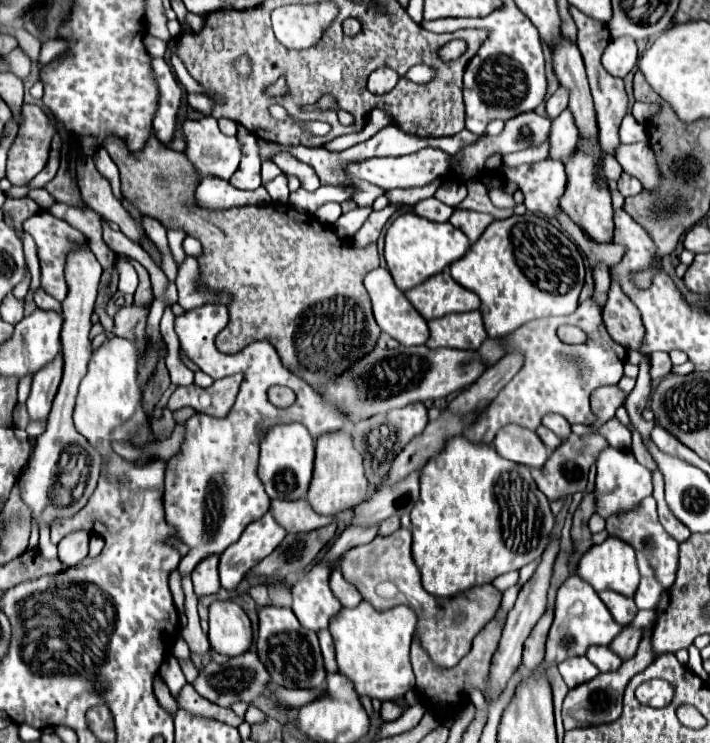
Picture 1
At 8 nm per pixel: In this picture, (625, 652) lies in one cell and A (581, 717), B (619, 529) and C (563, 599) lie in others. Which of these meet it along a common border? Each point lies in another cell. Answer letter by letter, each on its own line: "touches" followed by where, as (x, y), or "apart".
A: touches (635, 651)
B: apart
C: touches (615, 636)

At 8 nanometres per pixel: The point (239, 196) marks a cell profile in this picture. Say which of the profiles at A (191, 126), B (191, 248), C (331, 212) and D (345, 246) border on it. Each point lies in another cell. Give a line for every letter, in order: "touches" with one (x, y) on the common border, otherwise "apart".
A: touches (214, 177)
B: apart
C: apart
D: touches (222, 209)

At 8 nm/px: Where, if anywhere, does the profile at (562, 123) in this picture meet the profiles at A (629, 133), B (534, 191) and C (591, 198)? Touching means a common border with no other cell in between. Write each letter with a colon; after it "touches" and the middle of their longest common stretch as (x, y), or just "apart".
A: apart
B: touches (556, 159)
C: touches (573, 153)

